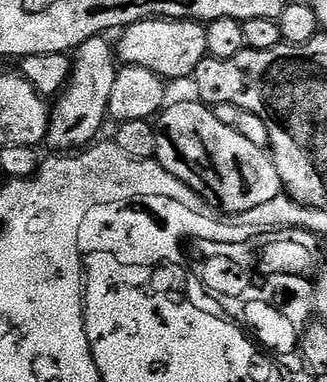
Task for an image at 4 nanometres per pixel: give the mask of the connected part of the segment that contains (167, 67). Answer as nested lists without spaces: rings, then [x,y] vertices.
[[[147,18],[144,22],[134,22],[120,33],[123,35],[117,41],[117,58],[129,66],[149,68],[164,80],[190,79],[197,64],[208,57],[206,31],[204,23],[191,22],[187,18]]]

